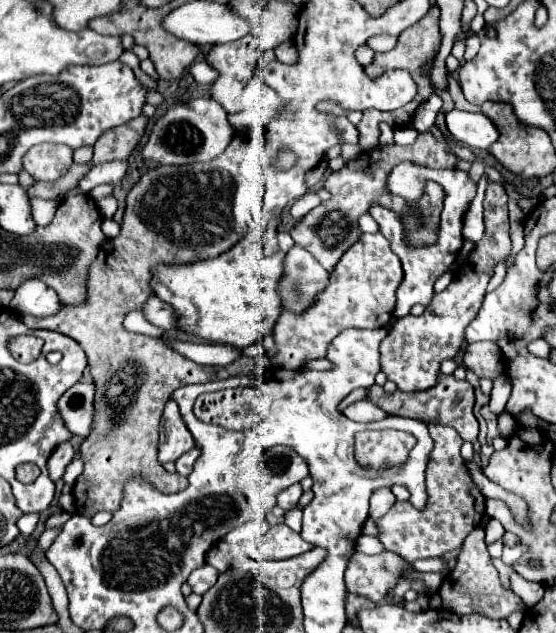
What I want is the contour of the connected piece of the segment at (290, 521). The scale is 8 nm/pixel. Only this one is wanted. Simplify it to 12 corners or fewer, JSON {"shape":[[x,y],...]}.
{"shape":[[293,508],[285,514],[285,524],[301,532],[301,508]]}

